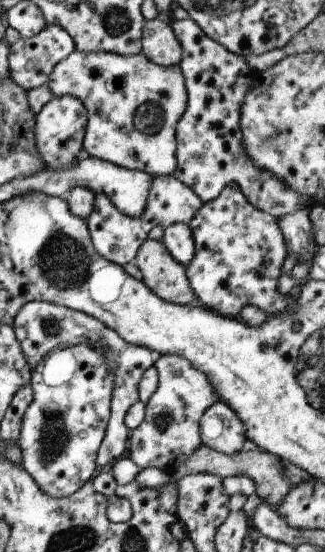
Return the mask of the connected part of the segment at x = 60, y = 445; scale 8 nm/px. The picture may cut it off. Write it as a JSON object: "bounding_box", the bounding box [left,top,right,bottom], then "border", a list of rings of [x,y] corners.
{"bounding_box":[17,346,114,499],"border":[[[72,346],[69,349],[50,350],[49,354],[32,370],[31,386],[33,389],[32,403],[26,408],[21,423],[19,438],[17,444],[22,450],[21,466],[34,478],[36,485],[42,493],[49,495],[51,498],[60,499],[70,497],[76,493],[86,482],[92,481],[95,477],[94,471],[97,466],[97,453],[105,436],[105,431],[111,416],[111,401],[113,398],[114,378],[111,368],[107,365],[105,350],[99,346]]]}

